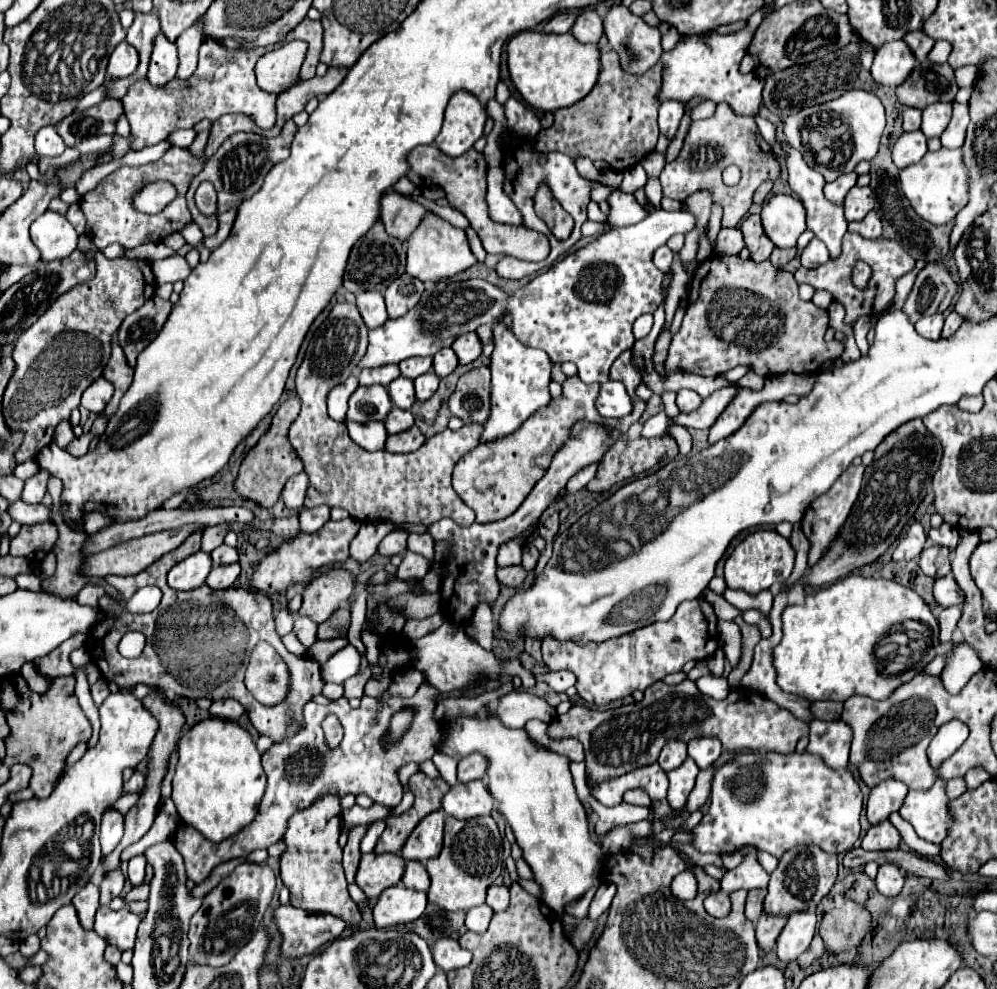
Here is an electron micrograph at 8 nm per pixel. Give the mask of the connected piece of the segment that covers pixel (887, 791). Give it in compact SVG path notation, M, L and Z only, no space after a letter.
M886 779L884 783L878 783L876 787L872 787L868 805L866 805L868 821L874 825L874 823L880 823L882 819L888 819L892 811L900 809L906 793L908 793L906 783L898 779Z

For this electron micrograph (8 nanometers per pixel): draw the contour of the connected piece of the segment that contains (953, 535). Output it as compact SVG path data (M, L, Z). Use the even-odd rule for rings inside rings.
M944 523L940 529L930 529L930 531L928 531L928 537L932 539L932 543L944 545L944 547L948 547L950 551L954 551L954 549L958 547L958 543L960 543L958 531L954 531L954 527L950 527L948 523Z

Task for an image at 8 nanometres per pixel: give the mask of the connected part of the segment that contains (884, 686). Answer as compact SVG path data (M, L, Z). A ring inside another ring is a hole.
M848 575L814 595L806 595L804 605L788 605L782 611L784 635L774 649L778 687L808 701L846 701L852 695L866 695L876 701L888 699L888 695L910 681L918 669L886 677L878 673L874 647L890 627L906 619L922 621L930 625L934 633L938 631L938 621L924 599L912 589L888 579Z

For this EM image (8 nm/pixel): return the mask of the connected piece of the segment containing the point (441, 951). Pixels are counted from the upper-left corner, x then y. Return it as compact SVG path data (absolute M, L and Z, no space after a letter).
M446 937L446 939L438 939L432 945L432 955L434 955L434 963L442 969L442 971L452 971L452 969L460 969L466 967L472 959L470 951L462 949L458 945L458 941Z

